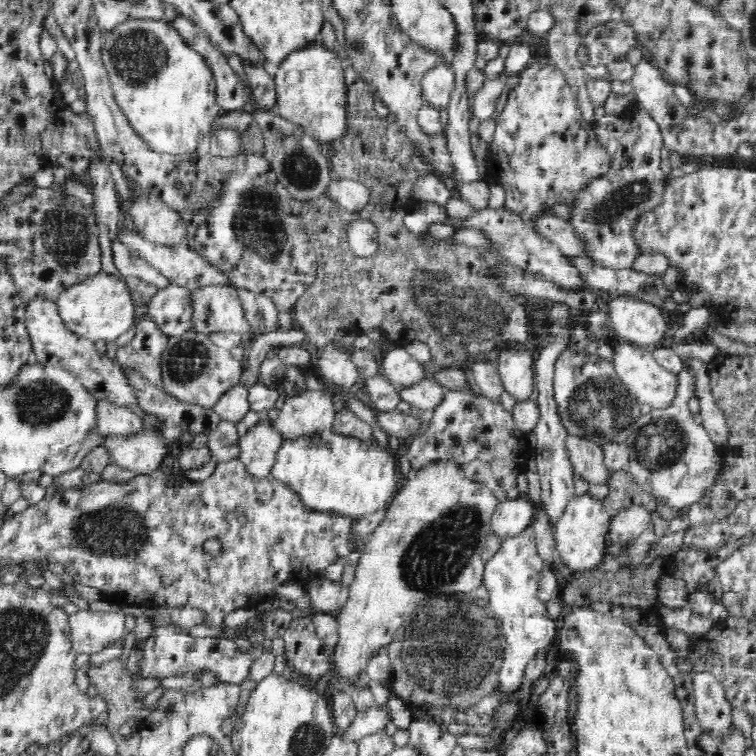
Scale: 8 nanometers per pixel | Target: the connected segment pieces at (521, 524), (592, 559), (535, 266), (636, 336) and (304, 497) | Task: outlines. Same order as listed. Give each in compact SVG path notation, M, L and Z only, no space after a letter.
M524 496L498 502L490 523L490 532L501 538L520 534L526 526L530 526L535 516L535 508Z
M589 491L568 500L565 512L555 524L555 543L561 556L562 565L572 572L586 572L598 569L604 557L604 538L608 534L611 517L606 513L601 499L594 498Z
M462 197L451 198L446 207L447 215L454 218L461 228L482 229L486 233L486 237L496 245L496 251L504 259L508 259L508 264L536 273L541 279L556 283L561 289L577 291L580 288L588 288L569 258L561 254L561 251L552 242L537 234L531 224L522 220L519 212L514 212L505 205L495 209L488 206L477 211Z
M613 296L604 306L613 341L628 341L638 347L651 349L652 357L666 332L663 310L640 299Z
M336 433L306 435L294 440L283 439L271 474L280 482L286 483L310 512L342 516L352 520L387 509L401 484L396 472L396 459L390 450L380 446L377 441L364 442L356 437Z

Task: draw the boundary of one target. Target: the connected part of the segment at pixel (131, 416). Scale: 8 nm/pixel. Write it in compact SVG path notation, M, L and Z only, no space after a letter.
M98 400L96 412L96 430L103 436L128 436L147 429L143 419L126 407Z

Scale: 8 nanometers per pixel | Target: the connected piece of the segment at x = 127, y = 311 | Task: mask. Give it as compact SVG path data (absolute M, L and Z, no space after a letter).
M101 271L78 283L67 287L54 301L59 317L68 330L77 337L87 338L97 344L115 341L130 329L133 325L135 305L121 276L111 276Z

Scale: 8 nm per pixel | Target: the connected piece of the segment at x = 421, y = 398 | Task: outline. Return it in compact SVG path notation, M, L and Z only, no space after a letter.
M424 378L424 380L413 384L411 387L398 389L400 401L408 402L410 406L416 406L428 415L431 413L442 398L444 398L445 389L438 386L438 383Z

